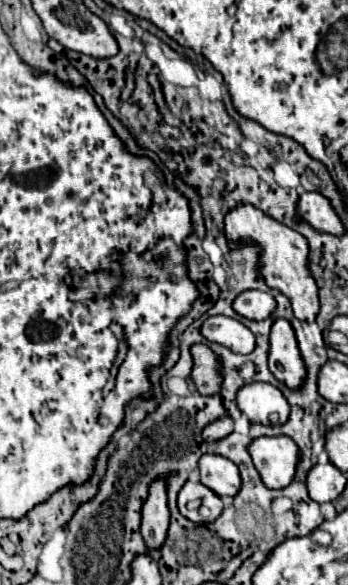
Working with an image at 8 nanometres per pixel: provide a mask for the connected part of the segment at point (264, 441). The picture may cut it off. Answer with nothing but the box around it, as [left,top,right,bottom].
[248,436,298,488]

